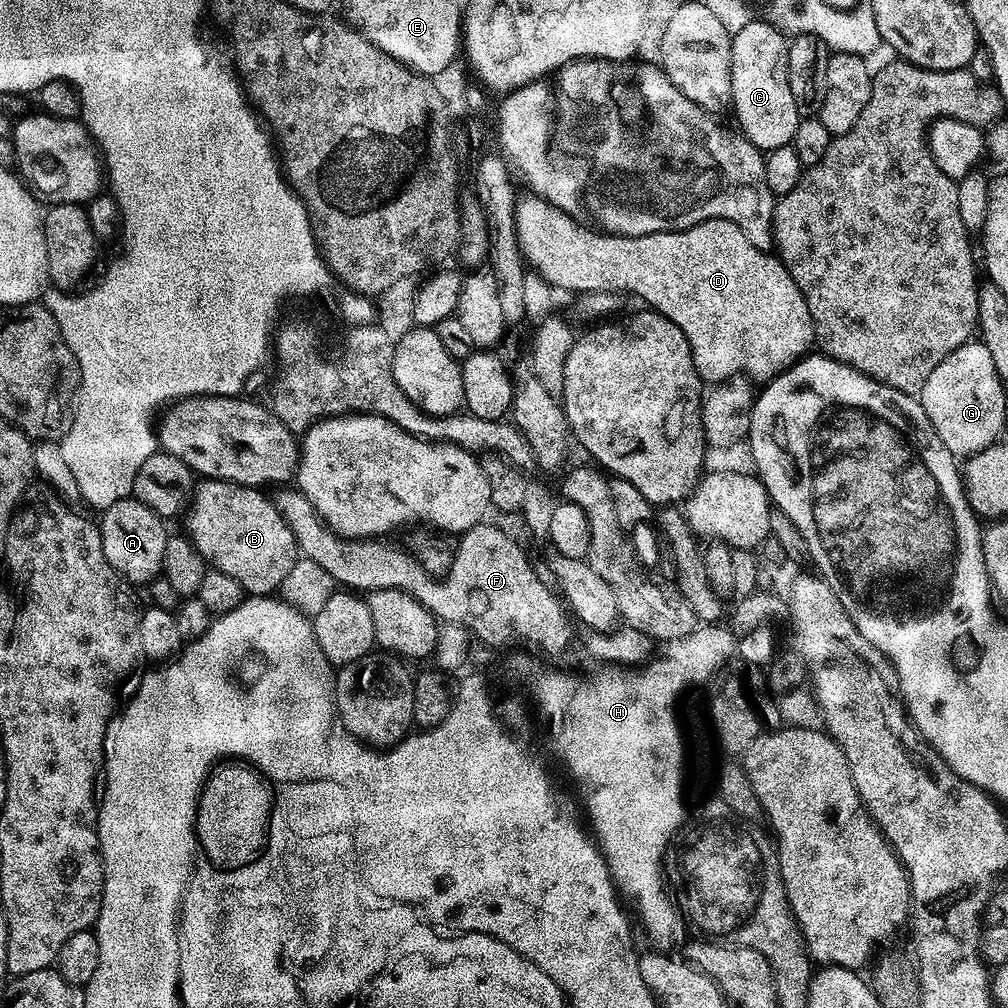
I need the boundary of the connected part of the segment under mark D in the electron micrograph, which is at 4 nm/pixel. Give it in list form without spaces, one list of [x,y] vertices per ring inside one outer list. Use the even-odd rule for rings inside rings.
[[[521,199],[516,205],[517,241],[531,271],[546,278],[546,282],[559,291],[561,288],[564,292],[579,294],[629,292],[645,300],[651,311],[670,318],[670,322],[686,334],[701,381],[719,382],[727,376],[743,374],[753,381],[767,382],[801,359],[811,349],[808,347],[813,347],[810,310],[794,278],[790,278],[782,261],[772,252],[758,250],[734,222],[707,220],[686,230],[645,236],[595,236],[579,228],[559,207],[547,208],[544,202],[532,200]]]

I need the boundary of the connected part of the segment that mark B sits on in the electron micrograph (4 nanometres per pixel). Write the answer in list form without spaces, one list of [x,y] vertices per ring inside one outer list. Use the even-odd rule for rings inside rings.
[[[201,479],[194,490],[194,499],[187,511],[187,535],[192,544],[203,554],[205,561],[215,571],[230,574],[234,582],[244,587],[245,593],[254,596],[266,596],[275,593],[281,582],[294,570],[298,559],[296,539],[286,526],[282,514],[276,509],[271,499],[264,497],[265,493],[259,488],[247,488],[241,484],[231,484],[225,480]]]

